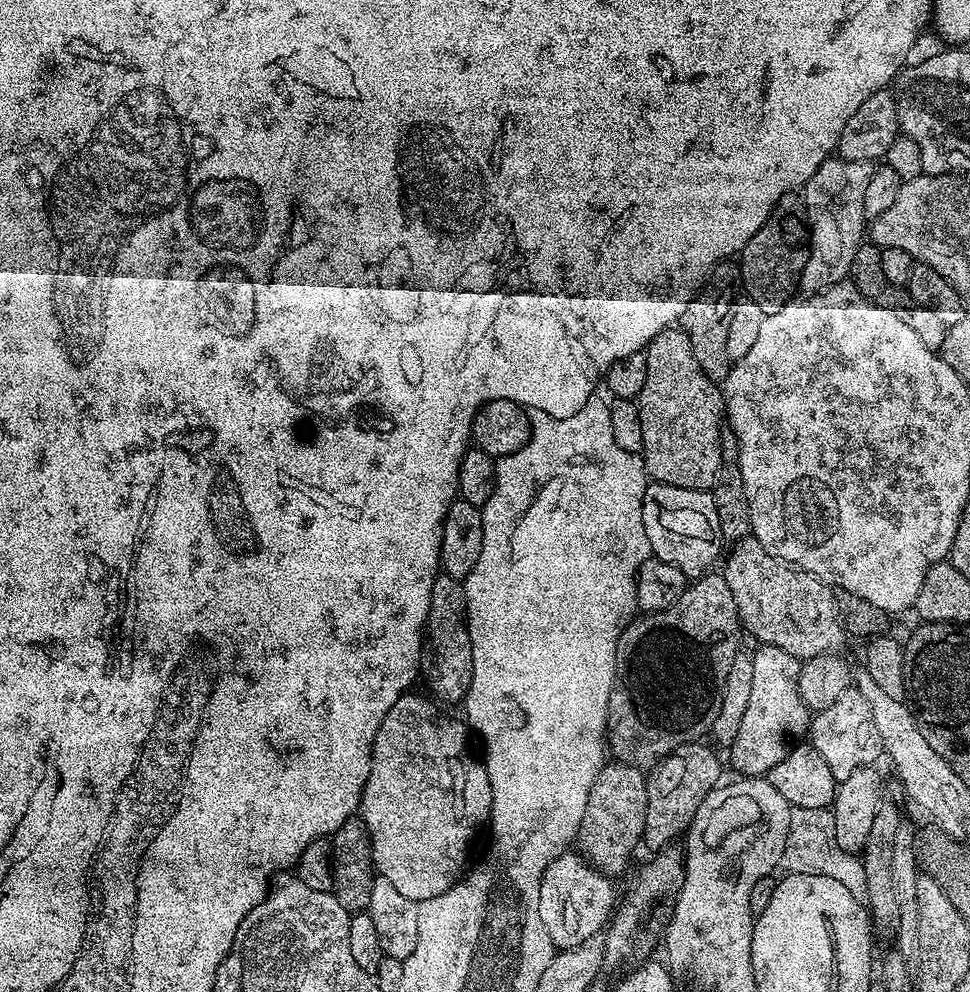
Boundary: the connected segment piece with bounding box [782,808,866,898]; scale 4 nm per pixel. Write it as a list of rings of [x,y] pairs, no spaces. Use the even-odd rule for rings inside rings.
[[[793,808],[790,814],[788,849],[784,851],[782,868],[785,873],[822,874],[846,886],[850,894],[863,898],[866,894],[866,870],[857,853],[842,850],[834,838],[834,818],[828,808]]]

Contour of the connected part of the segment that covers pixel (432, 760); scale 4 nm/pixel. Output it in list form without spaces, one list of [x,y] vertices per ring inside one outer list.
[[[412,695],[398,698],[386,718],[382,718],[382,726],[372,741],[370,774],[358,812],[370,830],[372,862],[378,875],[392,883],[404,897],[419,902],[438,898],[438,894],[453,888],[465,875],[472,839],[483,824],[485,827],[489,823],[492,814],[492,787],[483,763],[468,753],[469,729],[443,716],[431,699]]]

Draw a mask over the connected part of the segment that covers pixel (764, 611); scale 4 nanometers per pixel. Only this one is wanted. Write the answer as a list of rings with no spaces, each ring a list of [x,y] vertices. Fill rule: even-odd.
[[[745,538],[731,545],[732,553],[723,561],[722,574],[730,582],[734,594],[734,606],[738,606],[743,631],[748,632],[760,644],[778,646],[786,654],[794,654],[803,662],[815,656],[826,656],[837,651],[836,648],[846,639],[844,625],[836,609],[837,593],[831,584],[825,584],[811,572],[802,572],[799,568],[784,563],[768,553],[755,538]]]

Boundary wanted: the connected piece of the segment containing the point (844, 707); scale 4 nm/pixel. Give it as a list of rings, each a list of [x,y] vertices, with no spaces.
[[[855,686],[848,687],[834,706],[826,706],[826,710],[811,717],[810,743],[822,758],[826,758],[826,766],[830,766],[838,782],[854,774],[856,768],[875,765],[875,760],[882,756],[878,730],[874,730],[872,717],[868,715],[862,694]]]

